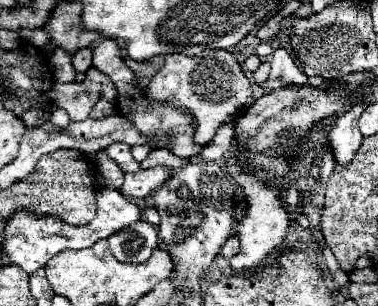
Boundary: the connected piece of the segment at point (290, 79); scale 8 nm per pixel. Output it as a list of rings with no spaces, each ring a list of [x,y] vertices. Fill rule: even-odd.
[[[284,48],[274,50],[274,54],[270,56],[270,64],[270,78],[260,84],[266,92],[272,92],[282,86],[308,86],[308,76],[296,68],[292,56]]]

